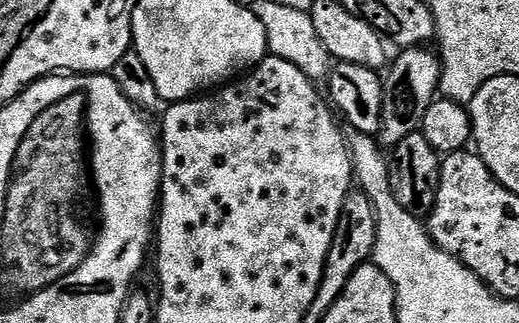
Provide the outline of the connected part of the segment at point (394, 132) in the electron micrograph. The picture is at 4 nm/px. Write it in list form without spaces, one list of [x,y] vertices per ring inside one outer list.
[[[407,48],[400,54],[403,55],[396,62],[394,59],[390,63],[383,83],[383,129],[377,138],[387,148],[398,146],[405,136],[420,133],[425,112],[429,112],[431,105],[437,101],[443,71],[440,55],[434,49]]]

